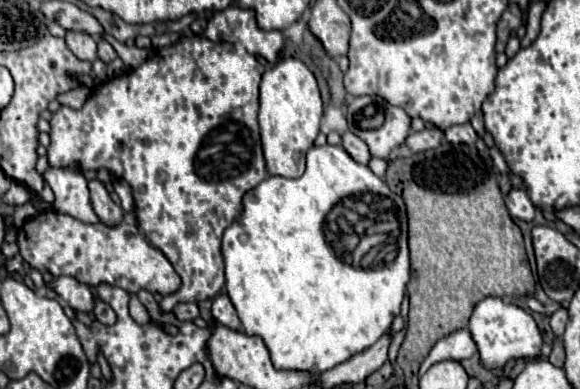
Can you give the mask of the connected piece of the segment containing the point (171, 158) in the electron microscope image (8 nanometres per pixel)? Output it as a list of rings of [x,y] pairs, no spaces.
[[[180,33],[180,39],[172,45],[166,45],[162,49],[154,49],[152,55],[138,67],[132,71],[124,71],[104,83],[98,83],[92,89],[92,95],[88,97],[88,101],[80,107],[80,109],[72,109],[62,105],[56,113],[52,113],[50,119],[50,145],[48,145],[48,165],[50,167],[64,167],[64,169],[74,169],[76,165],[80,165],[80,171],[98,171],[98,169],[108,169],[110,173],[114,173],[116,177],[124,179],[130,187],[132,187],[132,195],[136,201],[136,219],[138,219],[138,227],[142,227],[144,237],[148,239],[150,245],[154,245],[156,249],[160,249],[168,261],[174,265],[176,273],[182,279],[182,285],[176,293],[170,293],[166,297],[162,297],[160,307],[164,311],[172,311],[176,303],[186,303],[186,301],[204,301],[204,299],[214,299],[222,287],[224,287],[224,265],[222,265],[222,253],[220,253],[220,243],[222,243],[222,233],[224,229],[236,221],[236,217],[240,217],[242,211],[242,195],[256,187],[266,175],[266,163],[262,157],[262,147],[260,147],[260,131],[258,131],[258,85],[260,85],[260,77],[262,77],[264,67],[256,61],[254,55],[250,55],[244,45],[240,43],[214,43],[208,41],[202,35],[188,35],[188,33]]]

